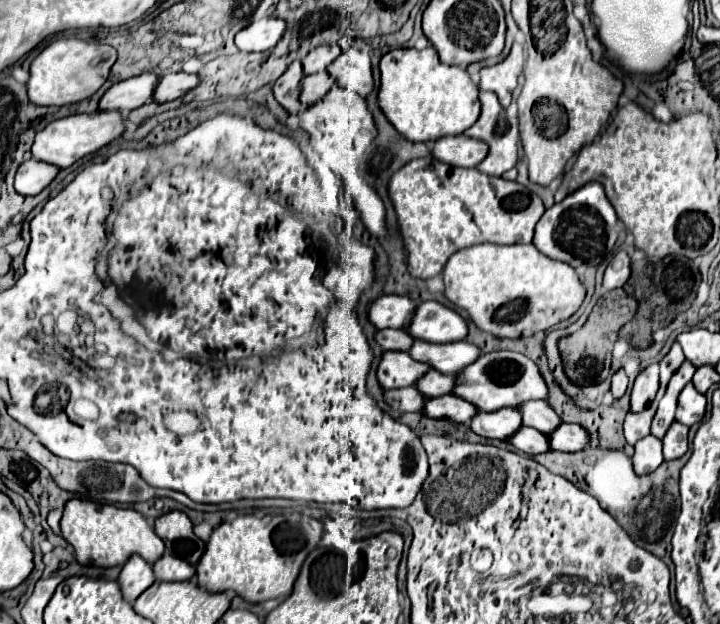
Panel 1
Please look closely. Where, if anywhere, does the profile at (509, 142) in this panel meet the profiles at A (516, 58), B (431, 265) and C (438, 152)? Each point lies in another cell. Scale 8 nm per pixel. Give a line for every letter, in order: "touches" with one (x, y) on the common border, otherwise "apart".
A: touches (497, 97)
B: touches (486, 173)
C: touches (482, 142)

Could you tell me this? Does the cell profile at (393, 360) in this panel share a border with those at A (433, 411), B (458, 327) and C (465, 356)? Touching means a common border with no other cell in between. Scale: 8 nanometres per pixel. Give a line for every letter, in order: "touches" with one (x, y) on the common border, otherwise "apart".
A: apart
B: apart
C: touches (419, 360)

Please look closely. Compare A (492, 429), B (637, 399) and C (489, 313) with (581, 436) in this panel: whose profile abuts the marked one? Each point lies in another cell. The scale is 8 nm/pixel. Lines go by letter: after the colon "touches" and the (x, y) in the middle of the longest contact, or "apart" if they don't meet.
A: apart
B: apart
C: apart

